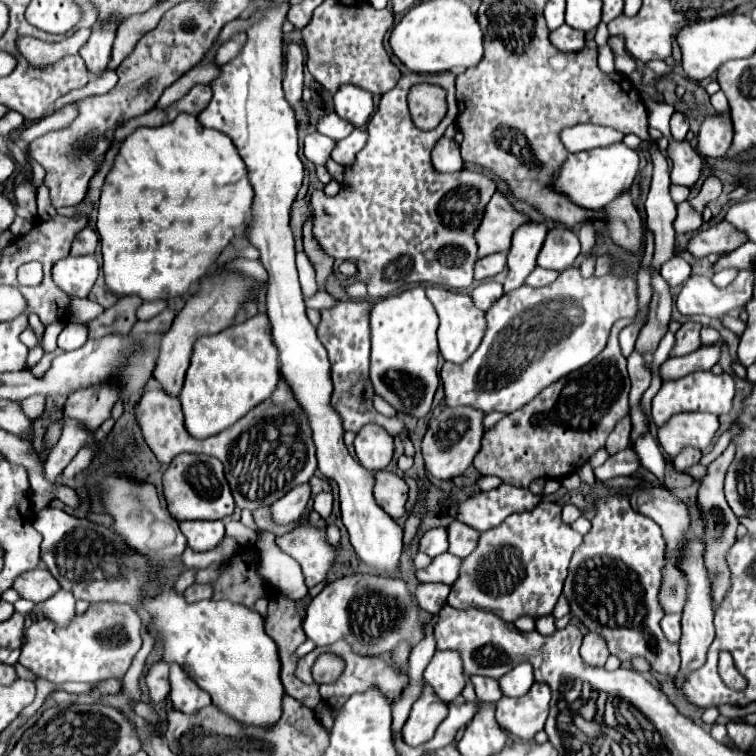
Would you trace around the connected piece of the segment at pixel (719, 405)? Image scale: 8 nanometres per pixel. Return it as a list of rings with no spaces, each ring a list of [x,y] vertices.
[[[691,372],[679,380],[671,380],[669,384],[663,384],[661,390],[653,398],[653,422],[657,428],[667,424],[667,420],[679,412],[691,412],[691,410],[705,410],[715,416],[729,414],[733,408],[733,396],[735,396],[735,380],[731,374],[711,374],[711,372]]]

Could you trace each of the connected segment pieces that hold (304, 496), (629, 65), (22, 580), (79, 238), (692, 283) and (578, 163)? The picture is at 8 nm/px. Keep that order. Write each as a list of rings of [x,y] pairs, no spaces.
[[[301,484],[297,488],[293,488],[281,500],[271,504],[271,508],[269,508],[271,510],[271,520],[279,526],[285,526],[285,524],[291,524],[291,522],[299,520],[305,506],[307,506],[309,496],[311,496],[309,484]]]
[[[613,51],[613,53],[616,53],[615,68],[619,74],[631,74],[631,72],[635,72],[635,59],[633,57],[625,58],[625,56],[628,56],[624,55],[625,52]]]
[[[35,568],[35,570],[21,574],[15,580],[13,588],[21,594],[21,598],[31,600],[35,604],[39,604],[41,600],[47,600],[49,596],[53,596],[61,590],[59,582],[51,576],[51,572],[47,568]]]
[[[85,226],[83,230],[77,232],[75,236],[75,242],[73,242],[73,248],[71,248],[71,254],[73,256],[85,256],[85,254],[93,254],[95,248],[97,248],[97,242],[99,242],[99,234]]]
[[[741,270],[725,290],[719,290],[711,278],[691,276],[677,296],[677,310],[685,316],[705,316],[719,322],[731,310],[743,310],[751,298],[753,282],[749,282],[749,270]]]
[[[623,142],[611,144],[609,148],[593,148],[579,154],[569,154],[559,178],[553,182],[553,190],[565,192],[575,204],[591,210],[603,210],[617,196],[627,192],[633,186],[635,176],[639,174],[639,154],[627,148]]]

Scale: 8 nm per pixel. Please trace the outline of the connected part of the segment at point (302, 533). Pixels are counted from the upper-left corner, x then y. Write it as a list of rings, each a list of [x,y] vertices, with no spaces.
[[[299,526],[293,532],[279,536],[277,544],[283,552],[291,554],[305,572],[305,584],[311,588],[325,580],[329,568],[333,566],[335,540],[329,538],[325,530],[313,526]]]

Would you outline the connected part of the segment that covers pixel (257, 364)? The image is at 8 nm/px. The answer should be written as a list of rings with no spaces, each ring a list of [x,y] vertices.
[[[257,314],[215,336],[201,336],[193,348],[191,366],[179,394],[185,428],[193,438],[209,438],[229,428],[257,404],[269,400],[281,374],[277,348],[271,342],[267,314]]]

